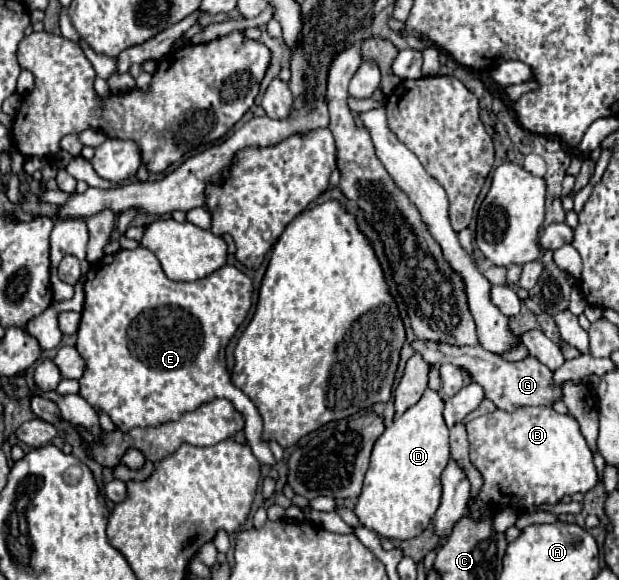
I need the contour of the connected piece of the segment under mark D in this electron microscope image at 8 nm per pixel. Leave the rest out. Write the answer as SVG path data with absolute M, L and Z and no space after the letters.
M428 388L420 402L396 418L374 444L364 490L354 512L366 528L384 538L410 540L420 536L438 508L442 494L438 480L450 460L448 426L442 418L442 410L444 402L440 394Z

